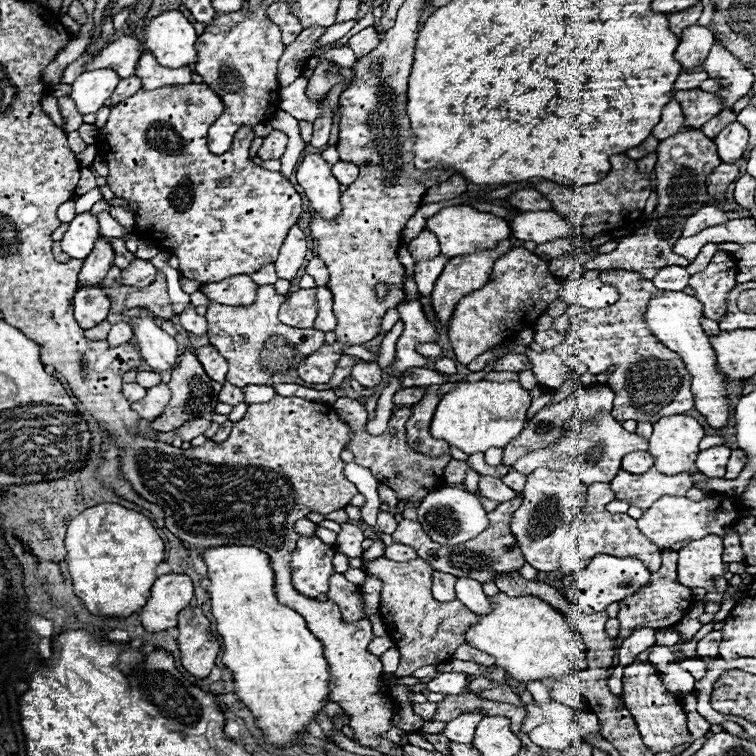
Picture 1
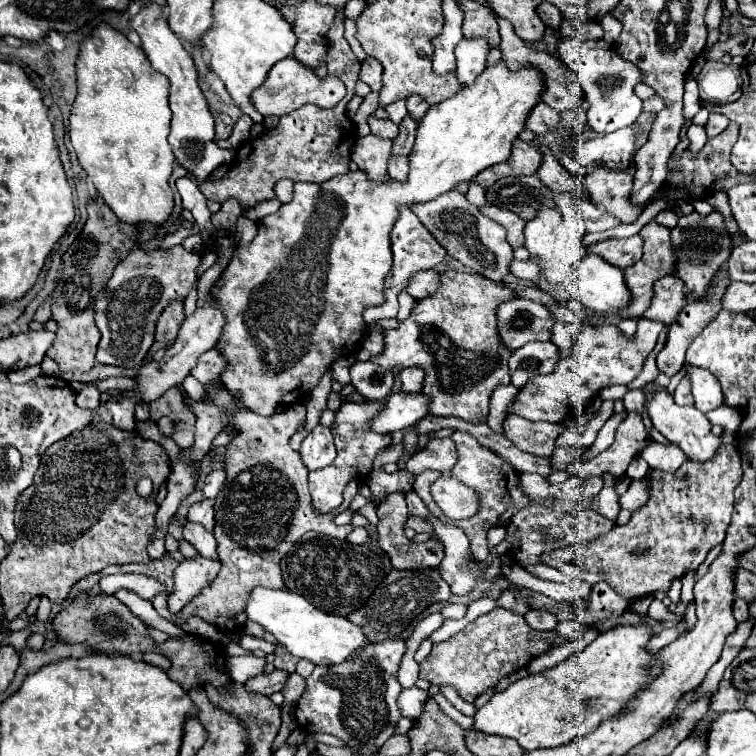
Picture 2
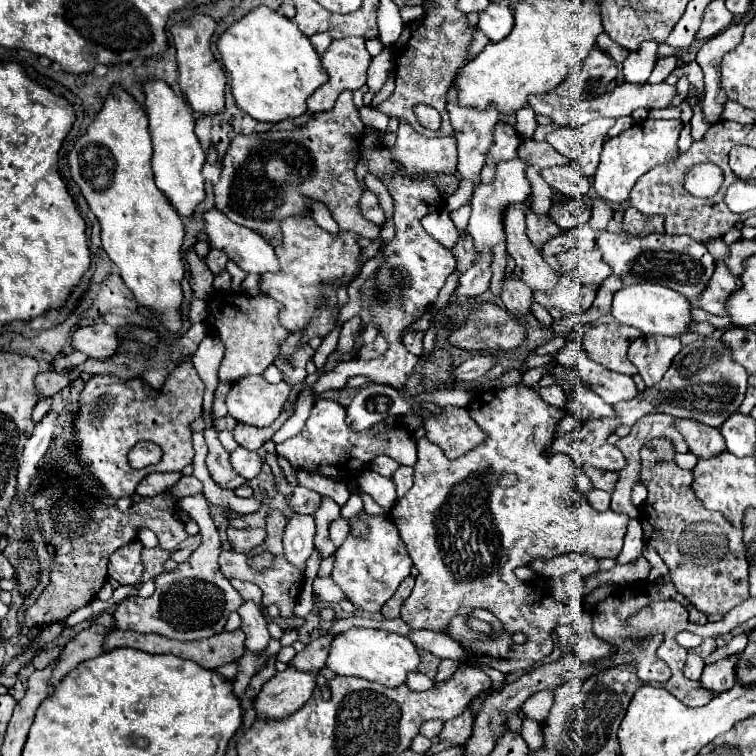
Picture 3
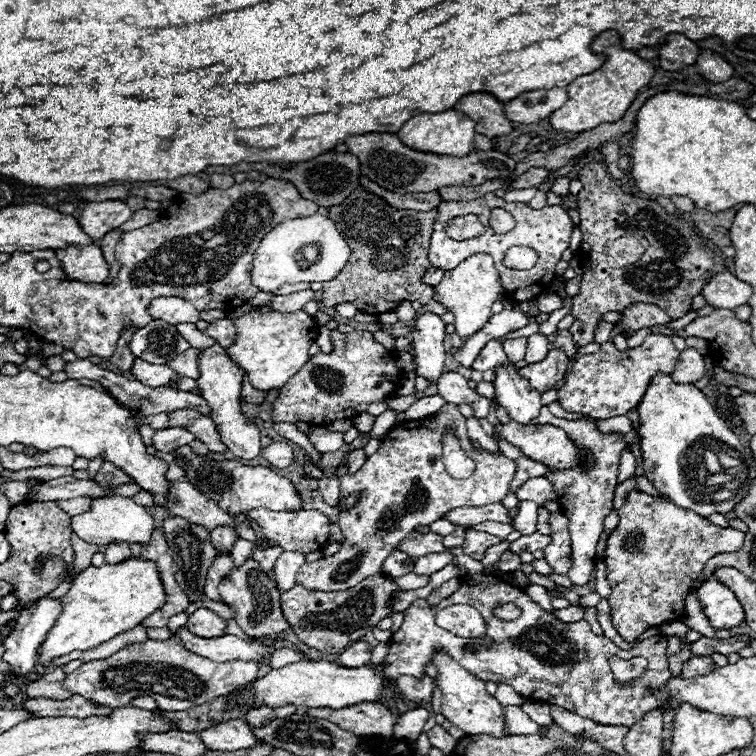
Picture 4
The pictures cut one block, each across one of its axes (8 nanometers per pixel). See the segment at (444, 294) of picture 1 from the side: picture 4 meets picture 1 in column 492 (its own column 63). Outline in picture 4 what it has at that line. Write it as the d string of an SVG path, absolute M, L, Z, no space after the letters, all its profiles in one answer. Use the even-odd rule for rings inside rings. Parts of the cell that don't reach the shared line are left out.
M96 242L88 246L66 246L64 250L56 250L56 256L70 280L102 284L110 274L108 262Z

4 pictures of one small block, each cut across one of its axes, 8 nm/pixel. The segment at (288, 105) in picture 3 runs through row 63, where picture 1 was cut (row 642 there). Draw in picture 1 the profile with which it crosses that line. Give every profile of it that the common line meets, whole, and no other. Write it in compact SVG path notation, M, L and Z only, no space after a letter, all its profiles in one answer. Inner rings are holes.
M228 544L228 546L216 546L216 548L208 548L202 552L202 558L208 566L208 578L210 578L210 604L212 604L212 614L216 618L216 630L224 642L224 656L222 656L222 662L226 664L226 668L232 672L234 676L234 694L254 712L256 716L256 726L264 732L264 738L266 742L270 744L278 744L278 746L284 746L288 742L292 742L294 738L298 738L300 732L306 730L308 722L314 720L316 712L322 710L324 702L328 700L328 664L324 660L324 650L322 650L322 642L308 630L306 626L306 620L292 608L284 606L278 602L276 598L276 588L274 588L274 570L270 568L270 558L258 550L258 548L252 548L252 546L234 546L234 544Z

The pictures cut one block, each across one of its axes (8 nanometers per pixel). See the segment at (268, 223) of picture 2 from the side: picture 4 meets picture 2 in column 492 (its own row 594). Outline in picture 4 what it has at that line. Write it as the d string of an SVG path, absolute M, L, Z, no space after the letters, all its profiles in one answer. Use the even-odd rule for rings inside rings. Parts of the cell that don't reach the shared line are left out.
M130 558L120 564L104 564L100 568L88 566L82 570L66 596L62 600L62 614L54 622L46 640L42 642L38 662L46 668L52 666L54 658L70 654L74 650L92 650L114 636L132 630L146 616L164 606L166 594L160 582L158 570L154 562L146 562L140 558Z

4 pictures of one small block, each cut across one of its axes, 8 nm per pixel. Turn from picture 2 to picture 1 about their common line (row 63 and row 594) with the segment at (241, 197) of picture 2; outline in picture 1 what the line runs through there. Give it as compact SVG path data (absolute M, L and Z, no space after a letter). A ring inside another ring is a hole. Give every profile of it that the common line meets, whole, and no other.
M332 574L330 576L330 590L328 590L328 600L336 602L342 610L344 620L360 620L362 606L360 606L360 586L350 584L342 574Z

